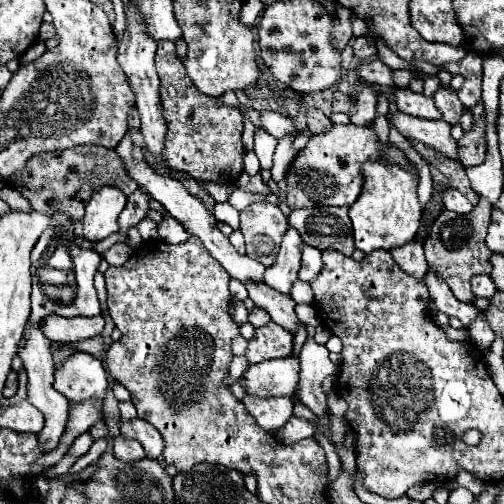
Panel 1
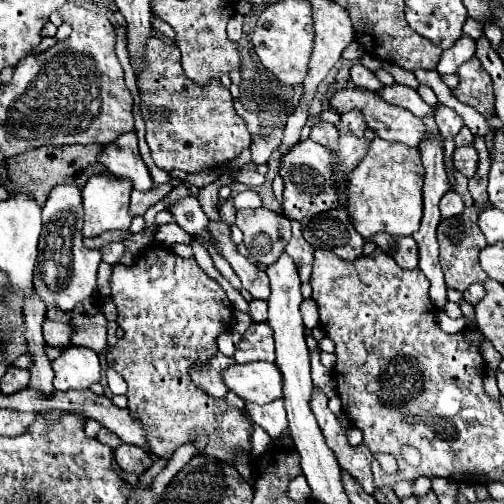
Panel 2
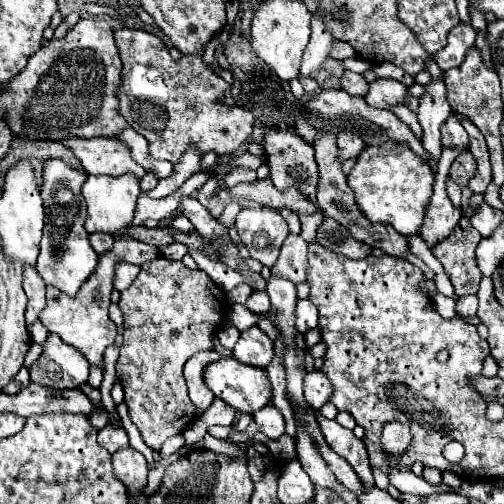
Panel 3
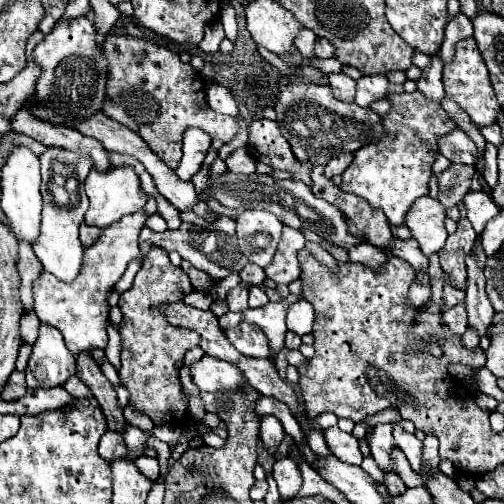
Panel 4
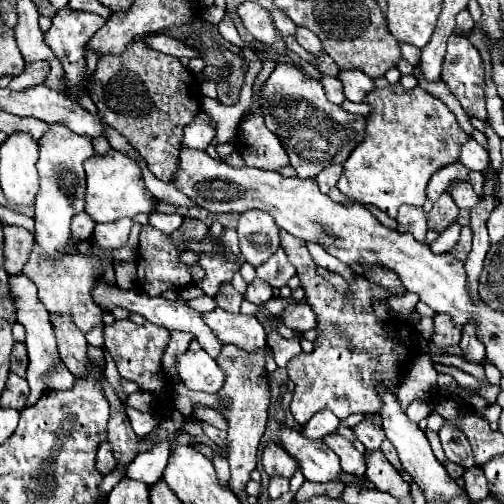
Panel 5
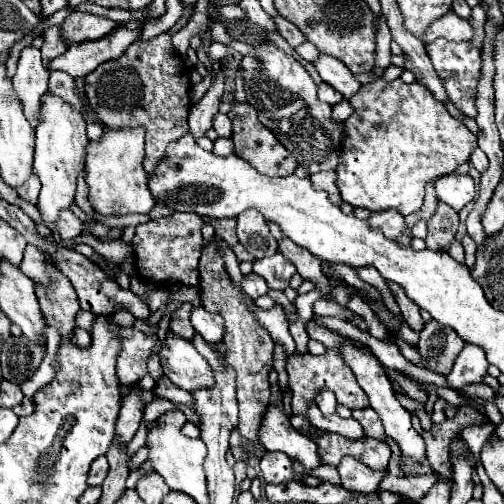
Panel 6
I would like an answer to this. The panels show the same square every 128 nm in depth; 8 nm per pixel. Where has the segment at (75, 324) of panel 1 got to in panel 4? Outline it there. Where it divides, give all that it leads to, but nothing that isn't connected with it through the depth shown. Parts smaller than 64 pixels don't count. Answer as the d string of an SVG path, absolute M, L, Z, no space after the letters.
M34 310L26 312L22 318L20 318L20 334L22 334L22 340L32 344L36 338L38 338L38 326L40 326L40 320L36 316Z

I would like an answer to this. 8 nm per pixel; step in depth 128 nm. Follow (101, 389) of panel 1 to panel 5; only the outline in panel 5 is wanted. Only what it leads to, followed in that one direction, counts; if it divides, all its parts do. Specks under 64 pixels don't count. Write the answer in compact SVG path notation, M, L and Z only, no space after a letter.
M24 274L10 276L10 294L14 300L14 308L16 308L16 322L24 324L24 328L26 328L26 342L24 344L28 348L28 358L30 358L30 366L28 366L30 396L26 400L26 406L34 406L38 402L38 398L46 392L46 384L42 378L52 370L52 364L58 358L56 338L54 338L52 324L48 320L48 310L40 304L38 292L36 292L36 286L32 284L32 280L28 280Z

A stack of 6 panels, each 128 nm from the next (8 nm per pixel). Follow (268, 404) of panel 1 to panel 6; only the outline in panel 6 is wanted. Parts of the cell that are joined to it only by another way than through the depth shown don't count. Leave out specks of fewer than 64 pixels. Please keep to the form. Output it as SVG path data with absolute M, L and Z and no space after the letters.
M268 452L260 460L260 472L262 472L262 480L266 484L302 480L302 476L292 470L292 460L284 452Z

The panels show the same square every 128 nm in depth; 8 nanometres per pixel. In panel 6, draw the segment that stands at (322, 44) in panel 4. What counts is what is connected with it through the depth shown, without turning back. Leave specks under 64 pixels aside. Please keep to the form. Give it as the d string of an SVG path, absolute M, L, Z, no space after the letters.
M274 16L272 20L274 20L274 24L276 24L278 34L280 34L292 48L296 48L296 46L300 46L300 44L304 42L302 32L300 32L292 22L288 22L288 20L282 18L282 16Z

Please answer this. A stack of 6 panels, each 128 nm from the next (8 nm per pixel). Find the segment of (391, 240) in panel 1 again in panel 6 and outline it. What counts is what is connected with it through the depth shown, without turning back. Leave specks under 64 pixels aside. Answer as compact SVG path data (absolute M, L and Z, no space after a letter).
M378 78L370 84L364 84L360 92L356 92L356 96L352 96L348 102L354 112L342 124L344 150L340 154L340 164L336 166L336 184L340 188L342 200L352 206L360 206L372 212L396 208L402 212L402 216L412 214L422 206L424 186L442 174L454 172L462 162L468 162L472 150L476 148L476 136L460 120L450 116L446 106L418 82L406 84L400 78L392 82Z

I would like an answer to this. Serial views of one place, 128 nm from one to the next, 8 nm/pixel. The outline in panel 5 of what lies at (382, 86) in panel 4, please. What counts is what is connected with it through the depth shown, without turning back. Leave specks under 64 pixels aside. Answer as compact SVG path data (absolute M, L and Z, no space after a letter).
M340 70L338 80L342 82L344 96L350 102L362 102L366 98L366 94L374 88L372 78L368 78L364 72L356 72L356 70Z

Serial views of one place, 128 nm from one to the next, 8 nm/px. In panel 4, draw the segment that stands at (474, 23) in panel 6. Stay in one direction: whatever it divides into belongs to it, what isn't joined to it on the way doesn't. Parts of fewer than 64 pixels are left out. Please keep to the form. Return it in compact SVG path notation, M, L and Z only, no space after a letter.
M466 38L466 40L460 40L456 44L454 60L444 64L444 88L446 88L446 94L452 100L456 100L462 110L468 112L468 116L472 118L472 122L478 128L490 126L496 122L500 104L496 102L496 96L494 96L494 90L490 84L490 76L488 76L488 68L486 68L486 64L476 48L474 38Z

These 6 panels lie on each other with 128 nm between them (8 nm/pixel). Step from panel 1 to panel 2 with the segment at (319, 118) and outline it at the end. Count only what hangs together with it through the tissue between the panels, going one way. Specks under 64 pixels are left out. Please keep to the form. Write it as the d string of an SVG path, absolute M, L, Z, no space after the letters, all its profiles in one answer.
M318 122L312 132L310 132L310 138L318 144L322 144L324 148L328 148L332 152L332 156L338 154L338 130L334 124L328 124L328 122Z

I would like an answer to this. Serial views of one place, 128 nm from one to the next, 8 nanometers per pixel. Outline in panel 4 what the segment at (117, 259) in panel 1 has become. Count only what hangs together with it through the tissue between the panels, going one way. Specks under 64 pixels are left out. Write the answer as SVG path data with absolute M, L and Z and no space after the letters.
M86 222L80 224L80 242L82 242L86 248L92 246L92 244L96 242L98 236L100 236L100 228L96 228L96 226L88 226Z

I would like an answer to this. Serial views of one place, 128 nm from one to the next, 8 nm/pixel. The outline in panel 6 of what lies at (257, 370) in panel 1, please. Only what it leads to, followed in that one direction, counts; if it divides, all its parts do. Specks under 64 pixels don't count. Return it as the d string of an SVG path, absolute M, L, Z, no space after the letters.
M168 332L160 350L160 364L166 378L182 390L210 388L214 384L208 362L196 352L192 342Z

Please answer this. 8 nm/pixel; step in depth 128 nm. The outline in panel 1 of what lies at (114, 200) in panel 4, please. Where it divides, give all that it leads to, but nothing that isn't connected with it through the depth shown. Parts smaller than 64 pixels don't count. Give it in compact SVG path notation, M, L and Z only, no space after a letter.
M114 186L98 188L86 204L86 214L82 220L84 238L98 242L118 232L118 216L126 206L126 196Z

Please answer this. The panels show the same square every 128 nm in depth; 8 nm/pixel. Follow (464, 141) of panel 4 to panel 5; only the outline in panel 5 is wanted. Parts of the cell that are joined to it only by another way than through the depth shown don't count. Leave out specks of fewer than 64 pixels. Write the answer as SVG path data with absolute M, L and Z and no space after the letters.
M470 138L462 148L460 148L460 162L468 168L468 170L480 170L486 172L488 170L488 152L482 148L474 138Z

